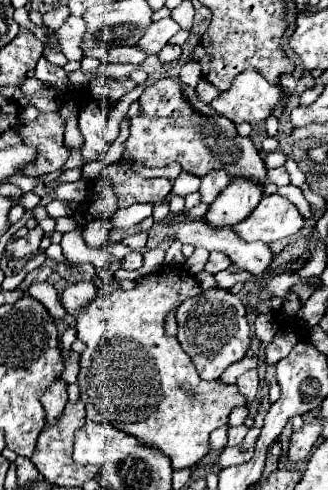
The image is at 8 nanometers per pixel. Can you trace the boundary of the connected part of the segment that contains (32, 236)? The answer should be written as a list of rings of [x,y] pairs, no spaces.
[[[40,227],[30,229],[28,235],[16,239],[16,243],[6,245],[4,255],[6,255],[8,259],[28,259],[28,257],[32,257],[32,255],[38,251],[40,241],[42,241],[42,229],[40,229]]]

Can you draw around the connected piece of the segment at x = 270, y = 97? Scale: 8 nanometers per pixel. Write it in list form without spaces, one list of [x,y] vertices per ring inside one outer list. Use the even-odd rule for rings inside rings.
[[[246,69],[234,79],[232,87],[220,93],[210,105],[236,125],[244,121],[260,123],[274,113],[278,101],[288,101],[288,97],[282,85],[268,83],[256,69]]]

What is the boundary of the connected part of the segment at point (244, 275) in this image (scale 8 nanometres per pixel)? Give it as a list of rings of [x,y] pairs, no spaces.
[[[228,269],[220,271],[214,276],[217,281],[218,287],[222,289],[228,289],[238,282],[258,279],[258,277],[252,275],[247,271],[235,273],[235,272],[230,272]]]

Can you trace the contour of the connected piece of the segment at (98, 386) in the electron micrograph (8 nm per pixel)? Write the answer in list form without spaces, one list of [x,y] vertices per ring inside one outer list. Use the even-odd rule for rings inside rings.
[[[164,265],[156,273],[138,277],[136,287],[130,291],[112,291],[104,297],[96,297],[76,319],[78,339],[86,343],[78,375],[86,417],[134,435],[136,439],[142,439],[142,443],[150,443],[150,447],[158,447],[172,459],[174,471],[198,465],[198,461],[210,453],[210,433],[228,423],[232,407],[246,403],[246,397],[238,393],[236,385],[224,385],[218,379],[202,381],[190,355],[178,347],[176,337],[166,337],[164,333],[166,315],[178,309],[186,299],[194,299],[200,293],[202,289],[190,271],[182,271],[182,265]]]

